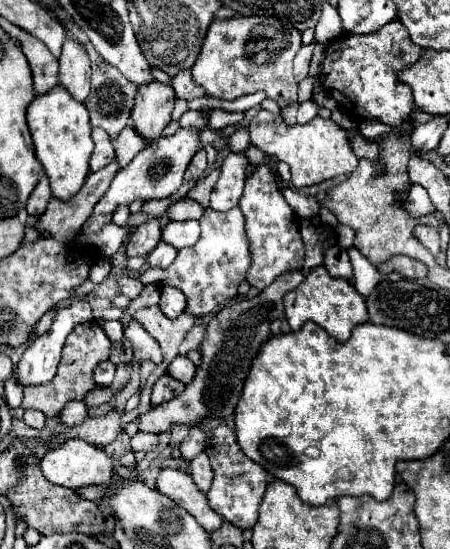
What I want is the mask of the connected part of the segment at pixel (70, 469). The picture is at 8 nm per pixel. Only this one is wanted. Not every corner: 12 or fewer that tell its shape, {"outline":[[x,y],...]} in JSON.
{"outline":[[68,439],[40,459],[54,485],[108,485],[110,457]]}

